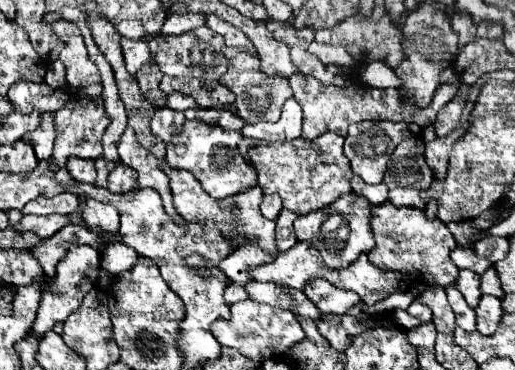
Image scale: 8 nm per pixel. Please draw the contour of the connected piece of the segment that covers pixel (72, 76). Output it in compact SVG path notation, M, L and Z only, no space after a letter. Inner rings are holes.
M69 21L53 23L55 35L65 43L59 53L59 61L67 69L67 87L73 95L99 99L101 97L101 79L97 67L87 59L87 49L79 29Z

